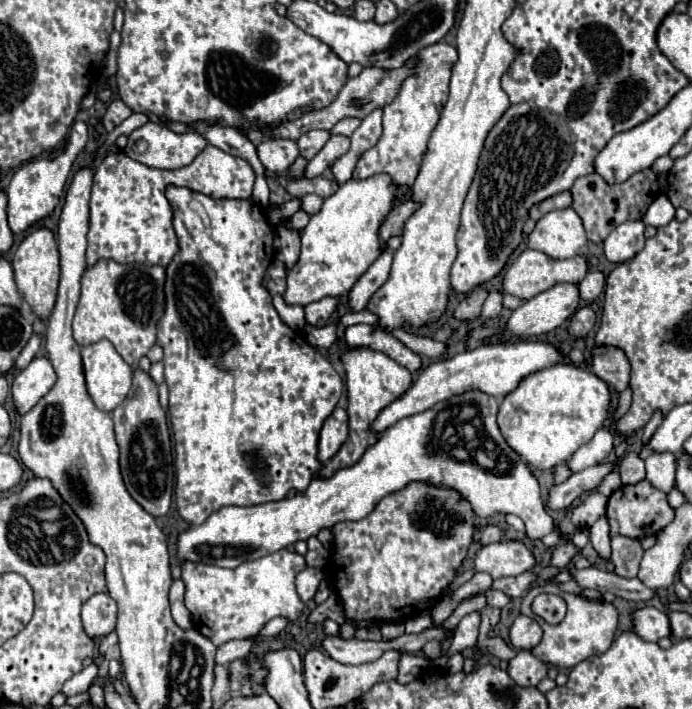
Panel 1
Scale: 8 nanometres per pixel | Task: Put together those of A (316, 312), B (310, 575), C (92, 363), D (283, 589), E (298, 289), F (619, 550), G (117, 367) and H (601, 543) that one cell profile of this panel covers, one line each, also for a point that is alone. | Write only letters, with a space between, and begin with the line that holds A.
A
B
C G
D
E
F
H

